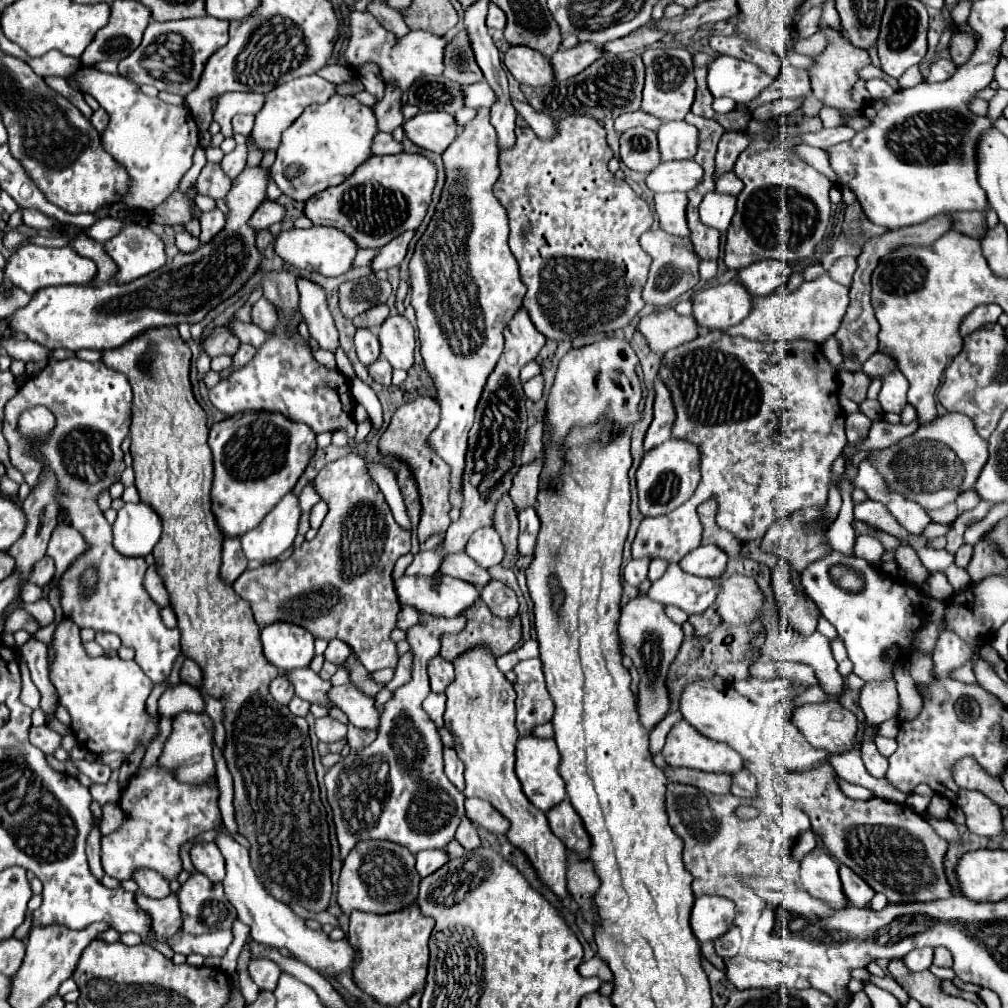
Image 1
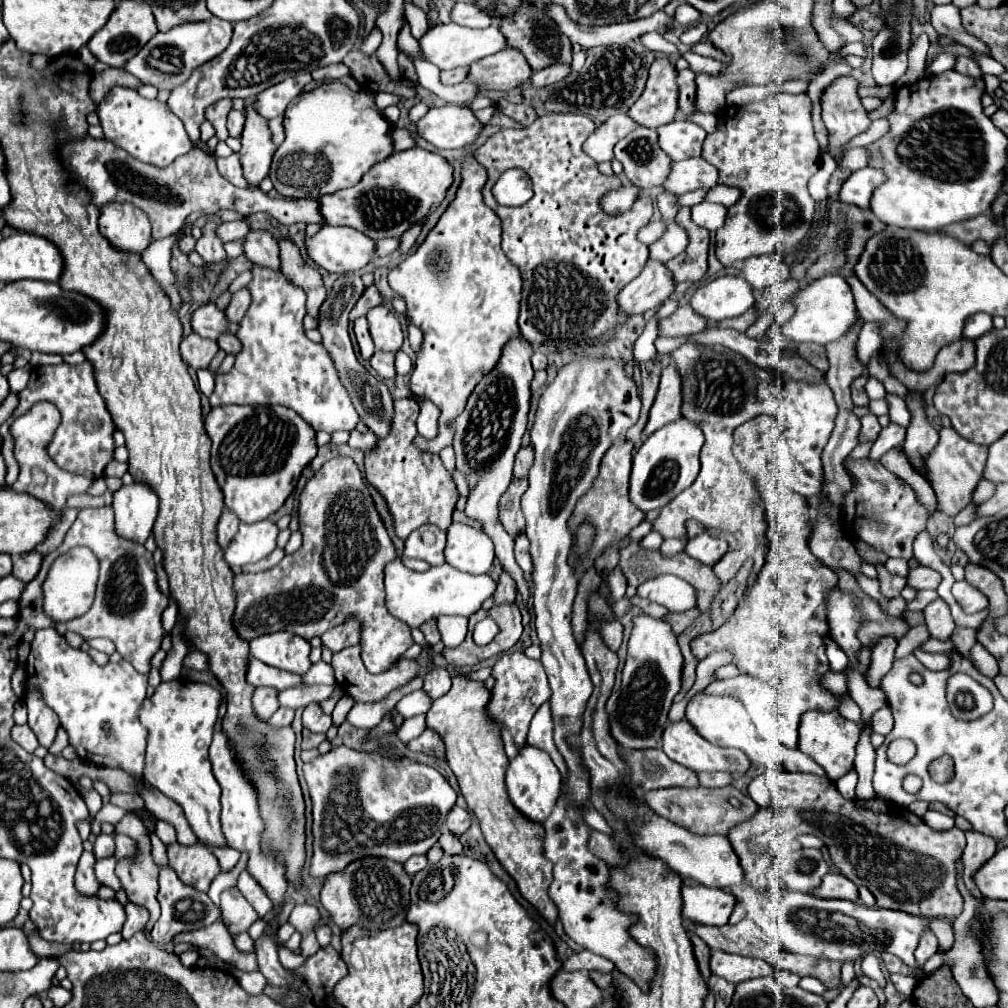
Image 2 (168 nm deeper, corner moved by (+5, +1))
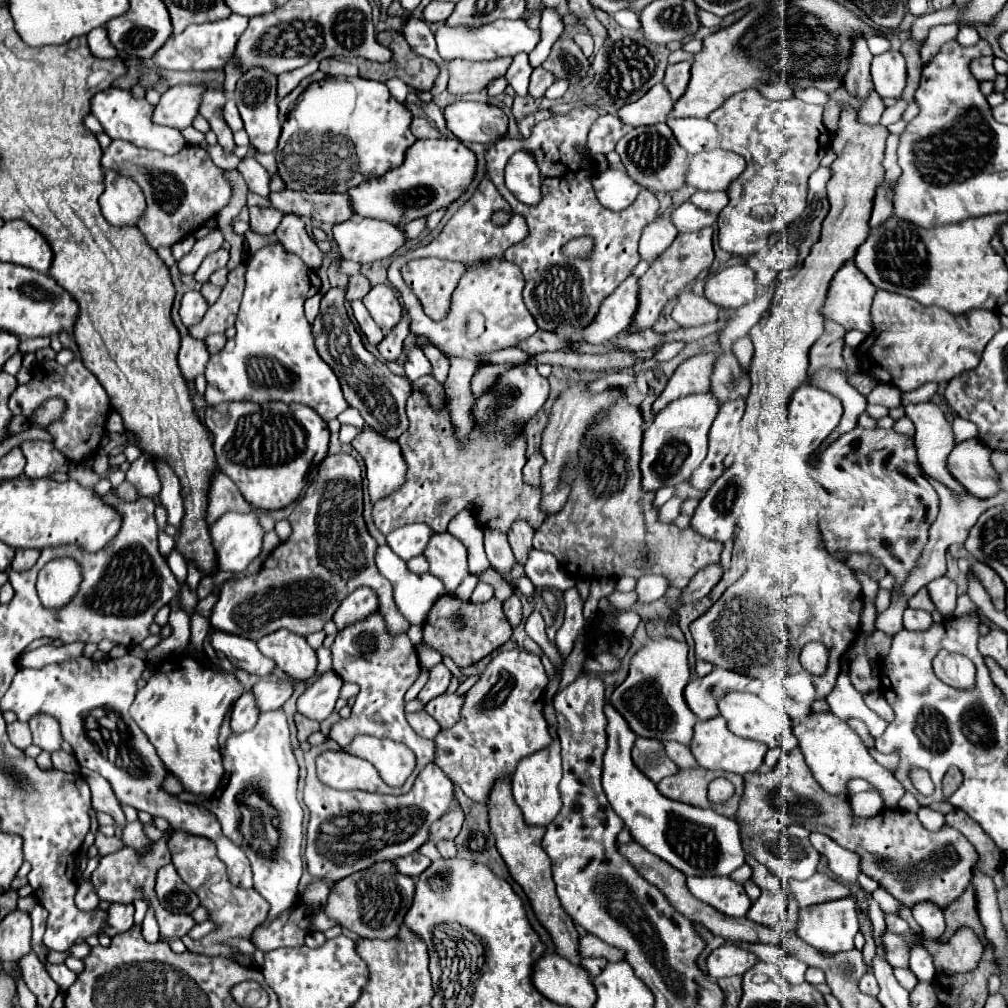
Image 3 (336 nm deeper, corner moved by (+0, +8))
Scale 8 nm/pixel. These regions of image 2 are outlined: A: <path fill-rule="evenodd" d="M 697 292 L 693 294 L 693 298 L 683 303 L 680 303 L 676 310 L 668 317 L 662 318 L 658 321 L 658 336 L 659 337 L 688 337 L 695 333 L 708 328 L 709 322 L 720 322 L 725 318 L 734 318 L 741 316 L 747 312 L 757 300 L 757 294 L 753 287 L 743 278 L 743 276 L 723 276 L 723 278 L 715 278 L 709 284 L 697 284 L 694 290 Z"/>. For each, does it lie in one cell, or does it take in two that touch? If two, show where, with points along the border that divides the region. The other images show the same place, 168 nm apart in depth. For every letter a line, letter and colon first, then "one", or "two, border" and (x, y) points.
A: two, border (688, 300), (689, 304), (709, 321)

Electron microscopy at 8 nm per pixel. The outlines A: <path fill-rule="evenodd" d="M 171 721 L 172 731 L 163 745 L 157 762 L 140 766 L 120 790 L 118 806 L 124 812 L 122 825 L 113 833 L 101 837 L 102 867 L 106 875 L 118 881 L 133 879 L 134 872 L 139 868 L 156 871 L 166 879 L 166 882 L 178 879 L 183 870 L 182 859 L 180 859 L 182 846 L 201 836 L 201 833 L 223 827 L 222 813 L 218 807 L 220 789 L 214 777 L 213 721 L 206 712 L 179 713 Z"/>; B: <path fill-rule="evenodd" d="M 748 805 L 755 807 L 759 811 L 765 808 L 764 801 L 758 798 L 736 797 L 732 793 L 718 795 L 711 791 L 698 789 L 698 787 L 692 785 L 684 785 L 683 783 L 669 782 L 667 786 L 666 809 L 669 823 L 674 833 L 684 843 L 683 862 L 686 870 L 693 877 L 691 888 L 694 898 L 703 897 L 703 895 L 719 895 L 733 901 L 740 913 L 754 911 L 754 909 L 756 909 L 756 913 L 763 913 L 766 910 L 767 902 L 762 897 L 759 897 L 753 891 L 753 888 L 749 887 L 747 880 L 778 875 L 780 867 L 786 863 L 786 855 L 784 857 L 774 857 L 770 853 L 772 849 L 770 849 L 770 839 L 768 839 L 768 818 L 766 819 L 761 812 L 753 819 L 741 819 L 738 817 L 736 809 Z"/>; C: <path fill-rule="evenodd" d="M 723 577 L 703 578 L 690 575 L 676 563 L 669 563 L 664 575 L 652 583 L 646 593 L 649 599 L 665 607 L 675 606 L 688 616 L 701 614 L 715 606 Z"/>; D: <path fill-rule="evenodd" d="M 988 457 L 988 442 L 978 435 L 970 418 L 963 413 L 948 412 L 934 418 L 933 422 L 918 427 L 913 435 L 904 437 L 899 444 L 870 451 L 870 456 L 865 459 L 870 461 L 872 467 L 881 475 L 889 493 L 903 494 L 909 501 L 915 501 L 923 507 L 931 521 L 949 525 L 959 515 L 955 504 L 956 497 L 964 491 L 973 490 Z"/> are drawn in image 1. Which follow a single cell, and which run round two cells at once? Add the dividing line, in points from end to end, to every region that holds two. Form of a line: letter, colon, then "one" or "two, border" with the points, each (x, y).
A: two, border (158, 761), (160, 765), (164, 766), (179, 781), (200, 784), (214, 777)
B: one
C: one
D: two, border (954, 502), (946, 503), (939, 508), (927, 512)

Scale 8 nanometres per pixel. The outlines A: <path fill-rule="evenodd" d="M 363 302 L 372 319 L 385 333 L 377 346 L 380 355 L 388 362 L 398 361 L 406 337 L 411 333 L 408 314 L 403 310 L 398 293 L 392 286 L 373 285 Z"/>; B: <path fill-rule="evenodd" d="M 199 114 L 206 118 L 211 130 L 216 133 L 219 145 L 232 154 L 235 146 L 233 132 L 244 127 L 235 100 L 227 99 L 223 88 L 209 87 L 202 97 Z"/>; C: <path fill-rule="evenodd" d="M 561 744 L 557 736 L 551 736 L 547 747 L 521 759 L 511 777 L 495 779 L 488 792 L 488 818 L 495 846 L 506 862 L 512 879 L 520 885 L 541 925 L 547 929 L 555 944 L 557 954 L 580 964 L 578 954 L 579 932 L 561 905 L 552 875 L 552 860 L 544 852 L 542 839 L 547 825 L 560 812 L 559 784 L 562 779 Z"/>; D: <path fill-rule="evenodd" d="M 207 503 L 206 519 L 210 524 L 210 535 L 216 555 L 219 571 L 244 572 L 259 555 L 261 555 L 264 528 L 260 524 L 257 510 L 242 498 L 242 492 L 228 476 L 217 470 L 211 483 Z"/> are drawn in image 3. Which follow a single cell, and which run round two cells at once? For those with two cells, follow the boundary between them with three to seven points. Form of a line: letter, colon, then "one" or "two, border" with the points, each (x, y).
A: two, border (403, 310), (401, 318), (387, 335)
B: two, border (228, 99), (222, 109), (222, 115), (229, 128), (233, 131)
C: two, border (510, 777), (510, 794), (521, 811), (523, 818), (529, 824), (543, 825), (545, 827)
D: two, border (253, 510), (247, 513), (228, 511), (210, 524)

